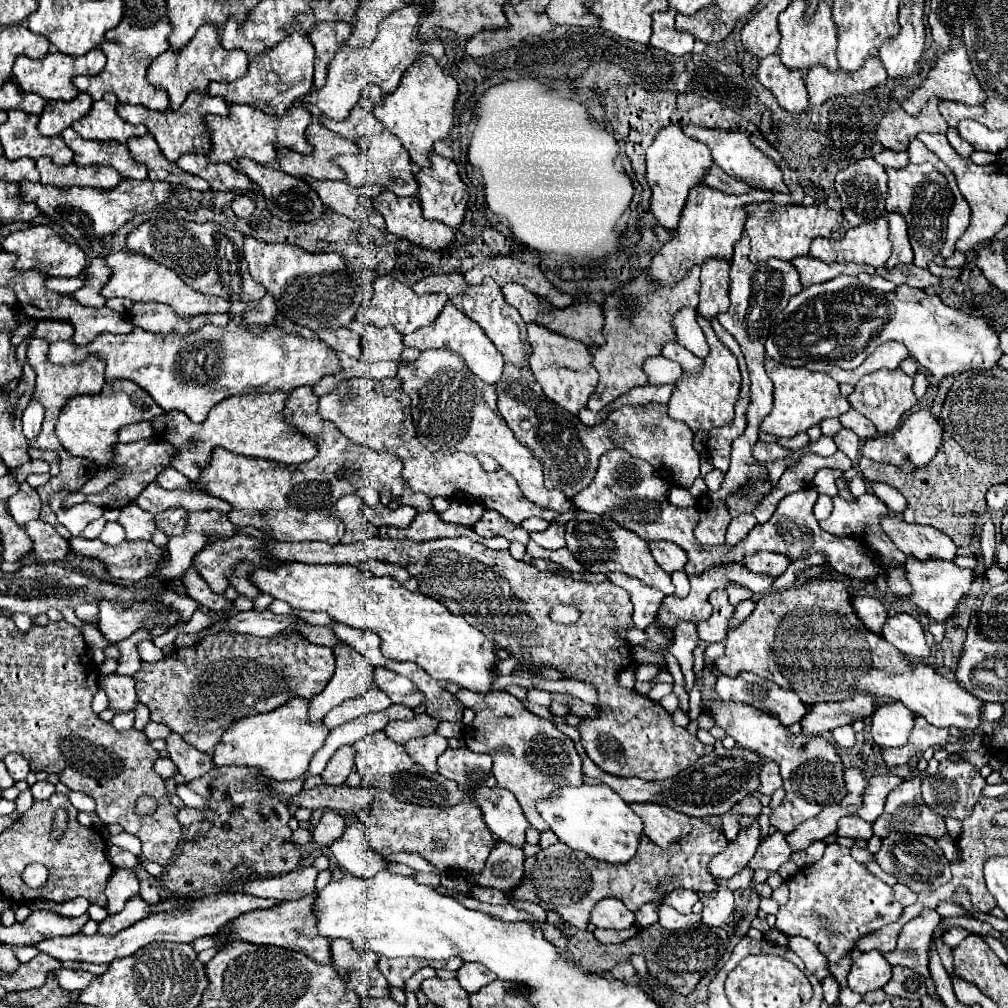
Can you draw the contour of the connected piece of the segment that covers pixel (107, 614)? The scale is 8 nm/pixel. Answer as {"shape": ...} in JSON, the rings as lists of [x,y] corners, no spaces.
{"shape":[[[103,601],[99,607],[99,629],[101,633],[117,643],[133,635],[139,627],[141,621],[155,615],[155,605],[153,603],[141,603],[141,605],[131,605],[127,611],[119,613],[113,603]]]}

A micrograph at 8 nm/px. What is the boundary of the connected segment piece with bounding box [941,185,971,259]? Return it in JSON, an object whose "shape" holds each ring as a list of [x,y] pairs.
{"shape":[[[951,187],[953,195],[955,195],[955,205],[951,209],[951,215],[949,215],[949,225],[947,225],[947,241],[945,241],[945,247],[941,251],[941,257],[947,259],[955,253],[955,241],[965,233],[967,225],[969,225],[969,215],[971,215],[971,209],[965,201],[965,197],[961,197],[961,191],[955,187]]]}

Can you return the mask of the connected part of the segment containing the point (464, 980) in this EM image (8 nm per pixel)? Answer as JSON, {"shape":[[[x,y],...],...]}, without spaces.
{"shape":[[[467,963],[459,969],[459,983],[467,993],[477,993],[477,989],[495,979],[497,977],[493,977],[493,973],[489,973],[489,969],[485,969],[481,963]]]}

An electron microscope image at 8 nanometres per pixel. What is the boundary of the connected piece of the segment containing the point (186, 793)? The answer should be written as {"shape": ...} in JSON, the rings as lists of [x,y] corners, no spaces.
{"shape":[[[177,785],[177,795],[183,799],[183,803],[185,805],[189,805],[189,807],[201,807],[203,803],[205,803],[205,799],[203,797],[199,797],[197,793],[193,793],[191,789],[187,789],[185,785]]]}

